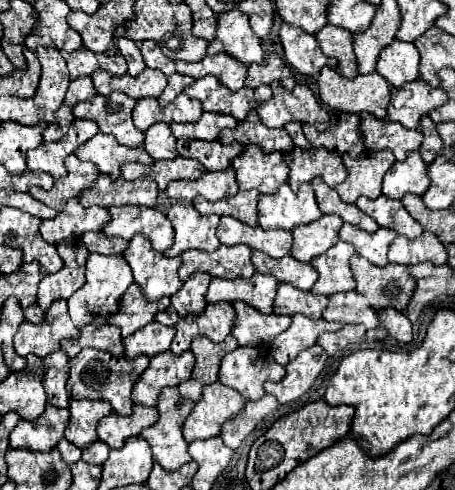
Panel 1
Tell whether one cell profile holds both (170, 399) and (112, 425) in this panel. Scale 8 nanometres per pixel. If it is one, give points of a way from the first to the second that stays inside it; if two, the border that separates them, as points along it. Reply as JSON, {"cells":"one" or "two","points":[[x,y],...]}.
{"cells":"two","points":[[141,435],[141,432],[145,428],[152,426],[159,419],[157,407]]}

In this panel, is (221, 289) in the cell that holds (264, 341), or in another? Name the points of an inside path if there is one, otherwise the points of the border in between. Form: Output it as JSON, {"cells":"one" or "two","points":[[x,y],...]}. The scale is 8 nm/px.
{"cells":"two","points":[[232,303],[236,301],[243,301],[249,304],[249,306],[255,308],[255,310],[262,312],[263,314],[274,313]]}

